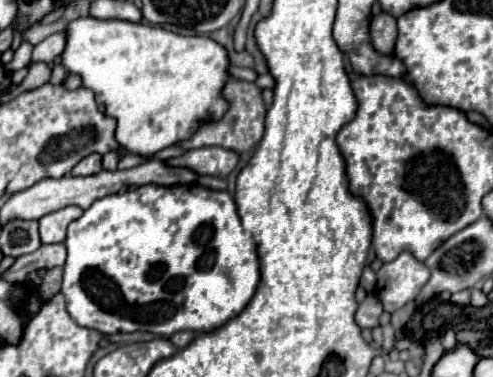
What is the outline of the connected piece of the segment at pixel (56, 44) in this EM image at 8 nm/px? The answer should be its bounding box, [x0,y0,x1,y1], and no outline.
[32,31,66,63]

